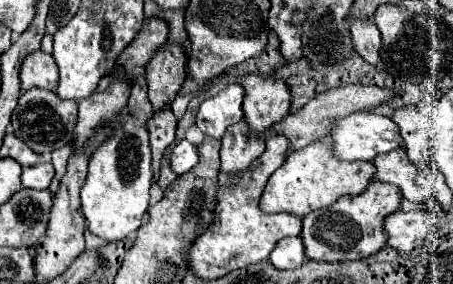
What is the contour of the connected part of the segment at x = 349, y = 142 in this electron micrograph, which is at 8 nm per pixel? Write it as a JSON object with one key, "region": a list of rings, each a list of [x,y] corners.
{"region":[[[372,111],[352,113],[352,115],[336,121],[336,127],[332,129],[330,137],[334,143],[336,157],[346,159],[346,161],[358,161],[358,159],[374,161],[376,155],[402,147],[402,137],[400,137],[398,125],[390,117],[382,117],[382,115],[372,113]]]}

